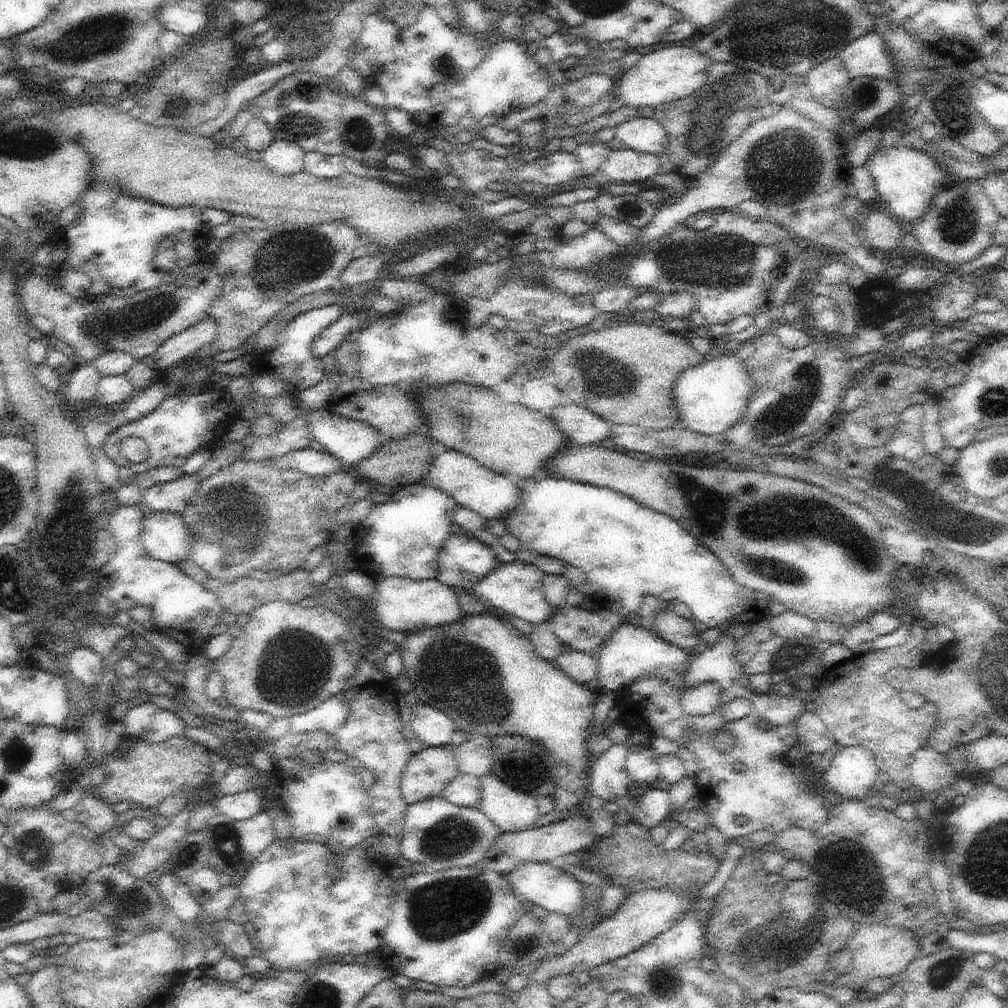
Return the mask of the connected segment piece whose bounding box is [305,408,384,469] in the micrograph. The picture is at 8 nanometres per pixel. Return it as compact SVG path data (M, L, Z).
M326 408L314 409L306 413L305 417L312 440L322 444L326 452L334 455L334 458L337 458L348 469L355 469L357 464L369 457L384 440L384 436L373 426L354 419L341 417Z

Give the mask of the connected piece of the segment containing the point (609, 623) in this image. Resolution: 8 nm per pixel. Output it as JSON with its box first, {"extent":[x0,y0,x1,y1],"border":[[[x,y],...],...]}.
{"extent":[546,605,624,653],"border":[[[564,605],[556,609],[546,623],[553,633],[574,651],[596,653],[602,643],[623,623],[624,617],[613,608],[590,608]]]}

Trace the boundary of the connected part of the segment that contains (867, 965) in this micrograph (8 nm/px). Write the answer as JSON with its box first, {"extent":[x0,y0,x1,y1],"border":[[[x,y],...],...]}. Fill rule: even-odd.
{"extent":[829,924,922,995],"border":[[[861,924],[847,944],[853,960],[851,972],[844,977],[836,978],[829,988],[847,986],[864,995],[866,986],[871,980],[902,974],[916,957],[922,956],[918,937],[914,931],[893,924]]]}

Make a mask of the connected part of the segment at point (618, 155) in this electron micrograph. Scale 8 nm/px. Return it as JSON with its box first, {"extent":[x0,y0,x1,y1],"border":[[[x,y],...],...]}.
{"extent":[595,148,663,185],"border":[[[631,148],[611,150],[606,162],[595,174],[600,185],[639,183],[647,184],[660,172],[663,158],[652,153],[643,153]]]}

